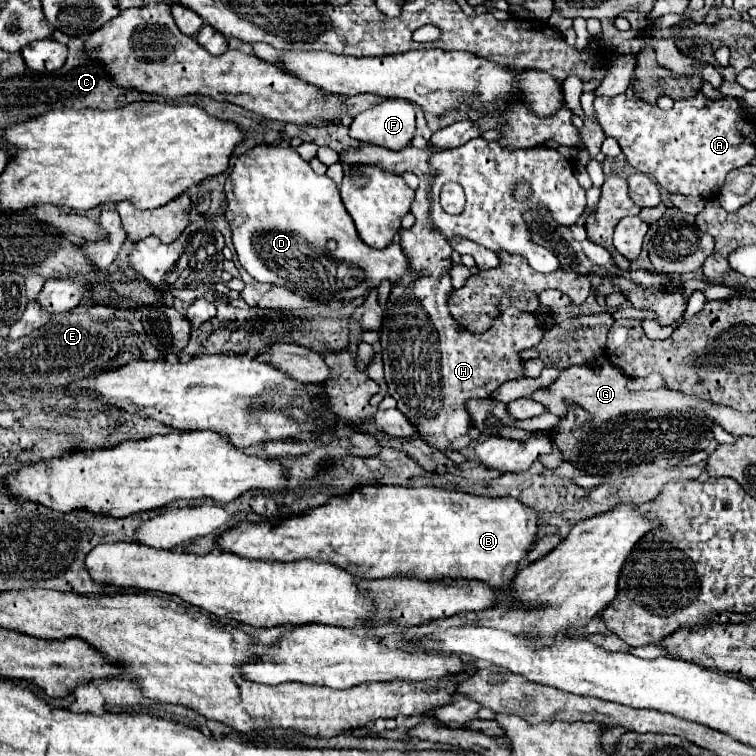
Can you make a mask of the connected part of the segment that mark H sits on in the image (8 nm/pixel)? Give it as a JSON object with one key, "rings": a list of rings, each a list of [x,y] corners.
{"rings":[[[366,144],[362,148],[350,148],[340,152],[340,162],[348,166],[374,164],[394,174],[410,170],[420,179],[411,204],[411,213],[416,221],[412,228],[400,230],[398,242],[404,252],[408,252],[412,268],[424,270],[428,272],[428,276],[422,276],[420,280],[416,280],[416,284],[410,284],[408,288],[396,286],[390,292],[384,322],[380,328],[384,378],[388,384],[388,394],[396,398],[398,410],[404,412],[408,420],[412,420],[412,424],[416,424],[418,436],[422,436],[430,446],[436,448],[464,450],[472,442],[468,434],[470,414],[466,402],[470,398],[488,398],[506,380],[522,378],[524,364],[518,354],[524,348],[536,346],[542,338],[542,330],[536,324],[534,314],[522,312],[514,306],[496,316],[492,328],[488,328],[486,332],[466,332],[450,316],[446,298],[452,292],[452,248],[444,240],[444,236],[428,232],[428,220],[424,220],[424,212],[429,212],[430,209],[432,188],[432,181],[429,182],[428,176],[428,152],[432,152],[432,146],[428,146],[426,150],[408,146],[394,152],[374,144]]]}

